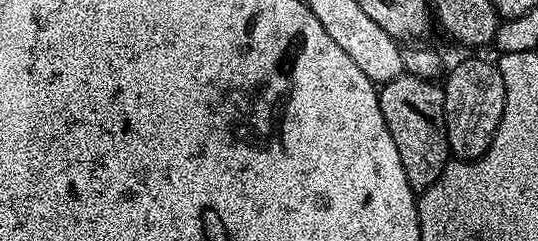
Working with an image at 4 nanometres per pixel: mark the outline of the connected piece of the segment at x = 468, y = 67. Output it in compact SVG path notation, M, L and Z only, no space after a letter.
M471 57L455 70L448 72L443 85L447 142L452 154L461 161L476 161L491 146L491 139L499 129L503 112L507 110L507 79L502 68L491 61Z

